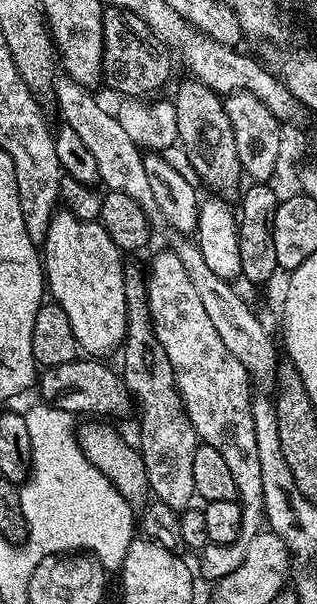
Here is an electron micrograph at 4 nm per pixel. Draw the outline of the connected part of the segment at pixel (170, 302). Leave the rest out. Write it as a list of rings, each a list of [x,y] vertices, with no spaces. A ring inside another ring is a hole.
[[[162,248],[162,253],[157,253],[153,257],[153,262],[149,265],[149,277],[144,282],[145,290],[149,296],[149,314],[153,320],[153,330],[157,336],[157,342],[161,344],[161,350],[167,355],[167,359],[173,368],[175,383],[177,384],[177,394],[181,397],[181,404],[185,406],[185,413],[191,419],[195,427],[198,438],[202,442],[210,444],[227,459],[228,469],[234,476],[238,501],[241,505],[241,536],[238,540],[229,545],[215,545],[209,543],[200,550],[201,573],[209,580],[209,583],[216,583],[231,575],[239,563],[243,563],[245,545],[255,539],[257,533],[262,532],[265,519],[265,508],[263,507],[263,483],[260,478],[259,450],[255,444],[255,419],[251,419],[251,403],[254,396],[249,393],[251,390],[251,380],[249,373],[244,369],[226,345],[219,339],[219,334],[215,331],[214,324],[206,314],[199,294],[195,291],[194,284],[191,283],[190,276],[183,269],[183,263],[179,263],[179,258],[171,249]]]

